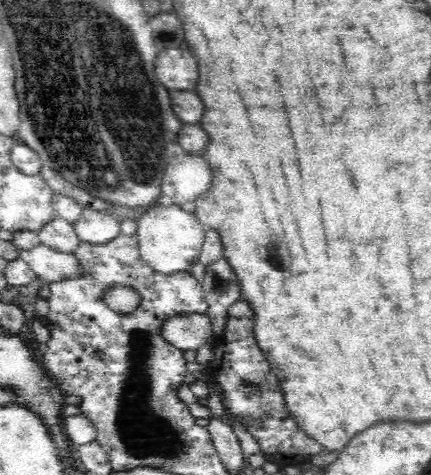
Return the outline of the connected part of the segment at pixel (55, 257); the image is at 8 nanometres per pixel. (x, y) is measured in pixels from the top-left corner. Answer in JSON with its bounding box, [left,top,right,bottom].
[17,244,83,283]

